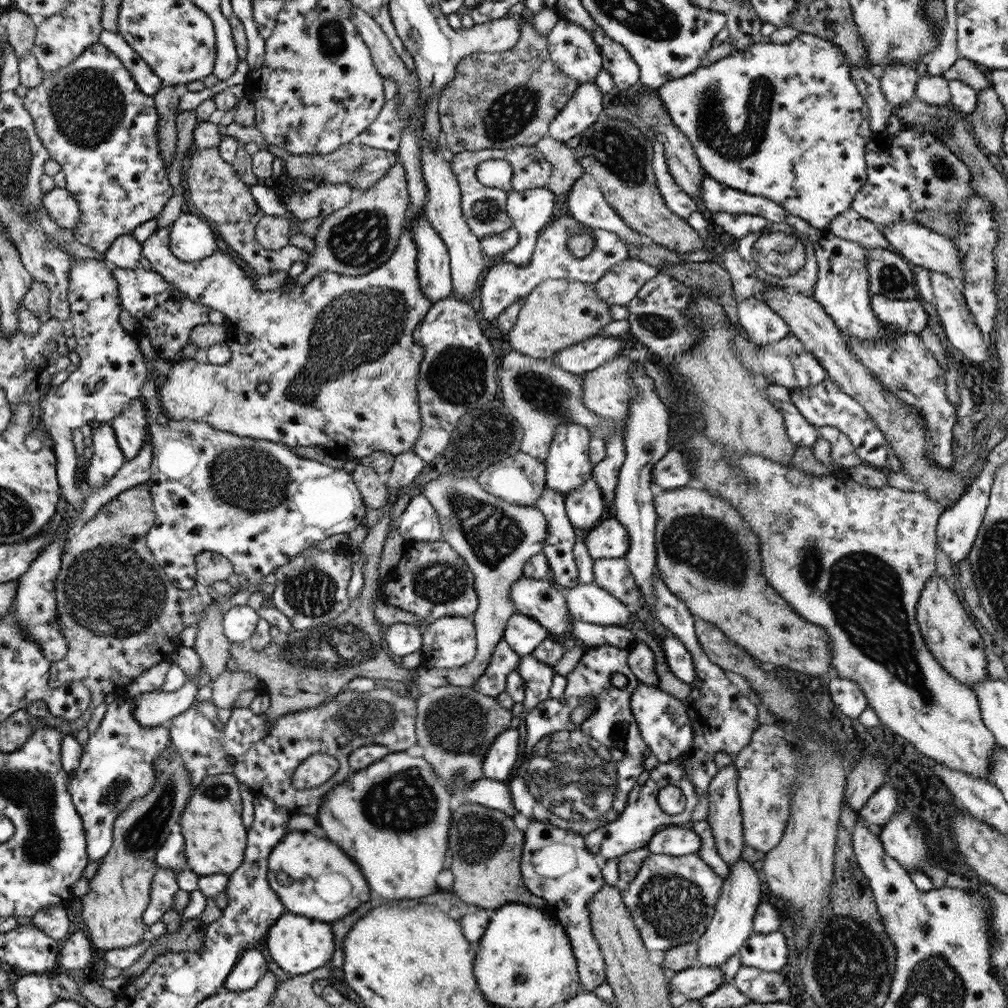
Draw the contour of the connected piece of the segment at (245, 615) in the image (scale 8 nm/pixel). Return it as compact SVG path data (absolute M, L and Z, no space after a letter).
M234 605L223 616L224 634L236 644L244 643L255 634L259 614L248 605Z

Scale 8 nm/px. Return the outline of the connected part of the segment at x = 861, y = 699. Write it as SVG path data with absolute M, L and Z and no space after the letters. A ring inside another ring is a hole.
M837 675L828 685L832 701L846 717L858 719L869 707L864 691L856 681Z

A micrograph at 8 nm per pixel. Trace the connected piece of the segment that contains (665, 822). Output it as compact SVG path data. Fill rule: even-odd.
M684 757L659 762L654 769L645 769L645 771L640 774L636 786L632 788L628 795L626 807L624 807L624 811L620 813L620 816L618 816L616 820L594 829L585 836L586 848L592 855L601 854L608 860L646 847L650 838L661 828L670 827L671 825L689 825L691 823L691 814L696 804L696 787L694 783L690 781L688 773L686 773ZM664 786L676 786L684 793L686 806L682 813L674 815L658 802L658 790L664 788Z

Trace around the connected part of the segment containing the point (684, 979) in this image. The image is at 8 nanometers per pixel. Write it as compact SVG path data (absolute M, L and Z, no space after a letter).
M694 966L671 975L669 991L684 994L688 1001L696 1002L721 987L723 978L726 976L721 968Z

